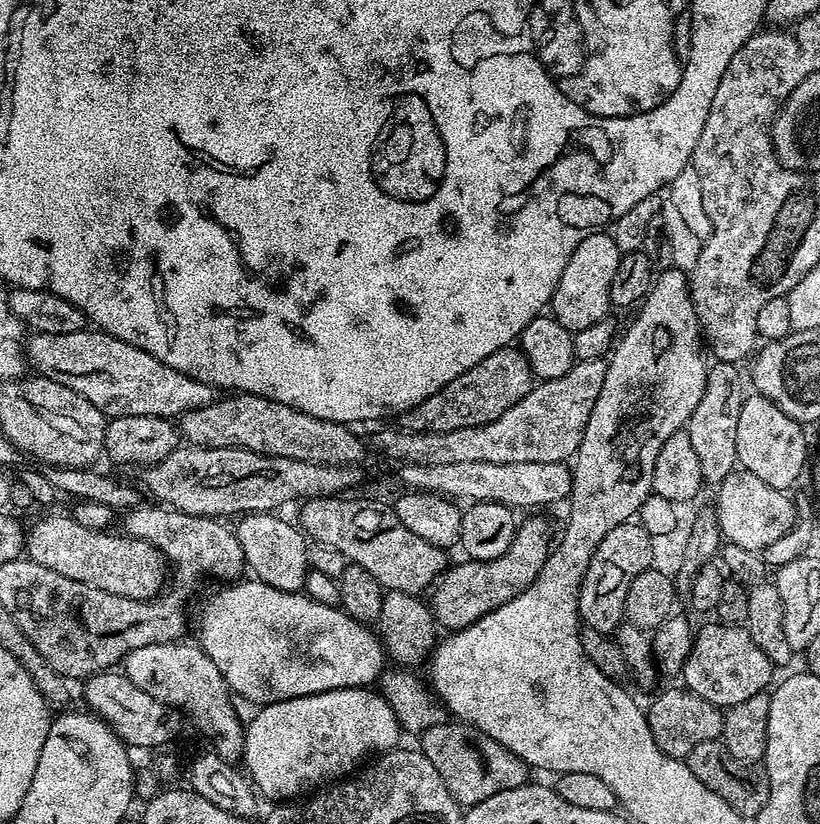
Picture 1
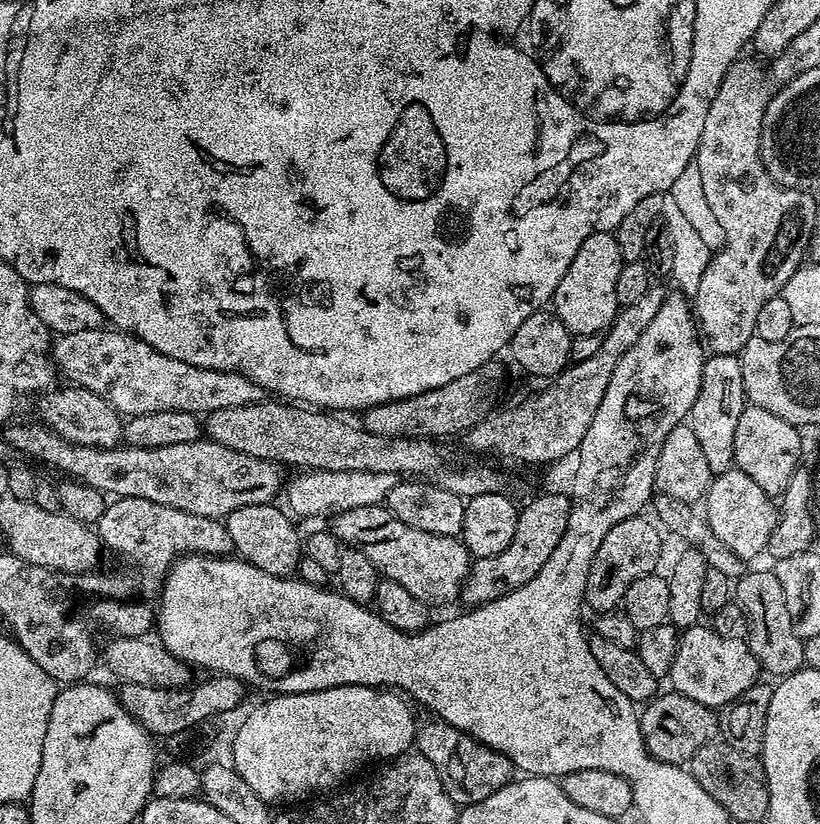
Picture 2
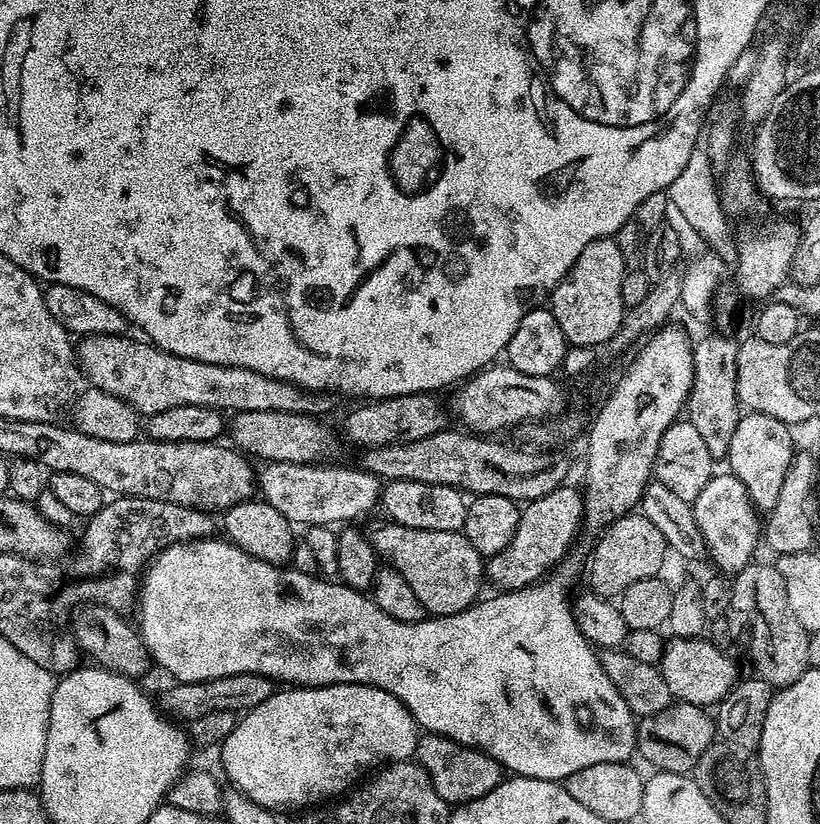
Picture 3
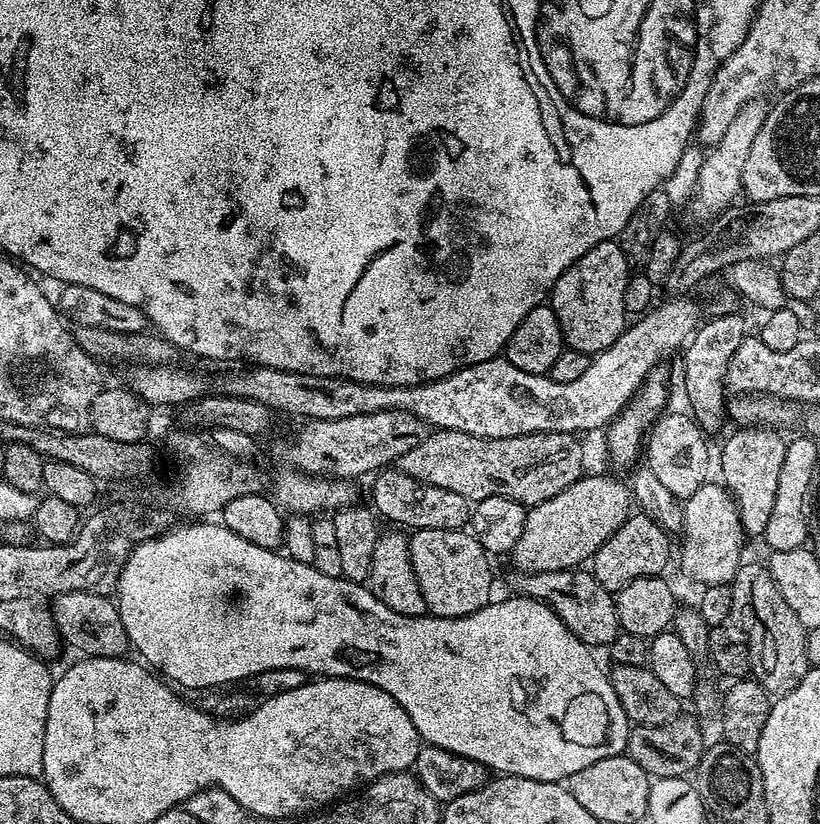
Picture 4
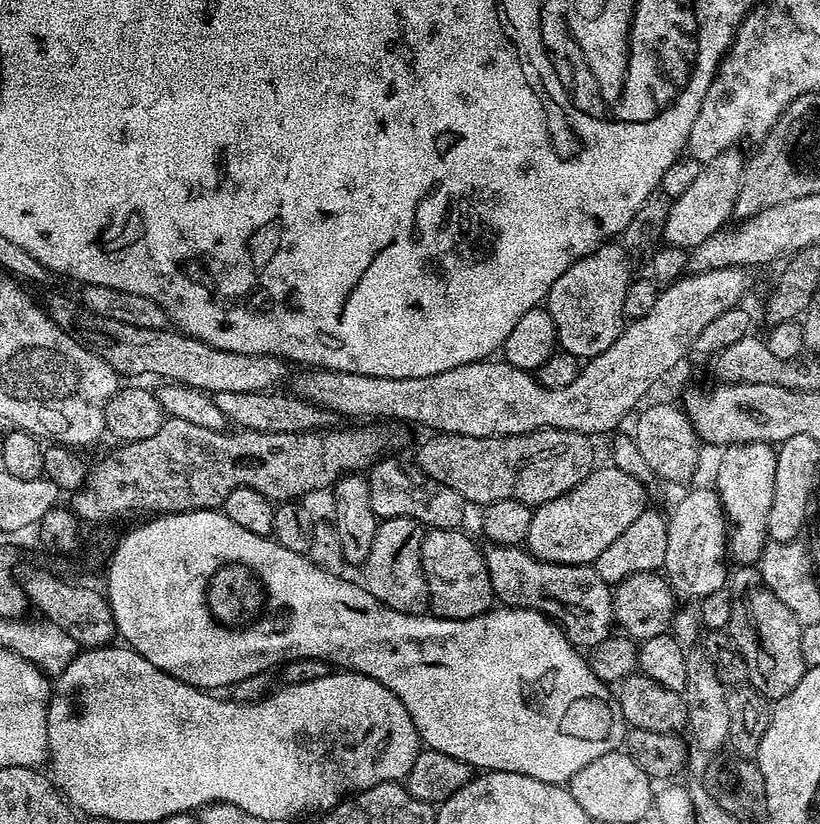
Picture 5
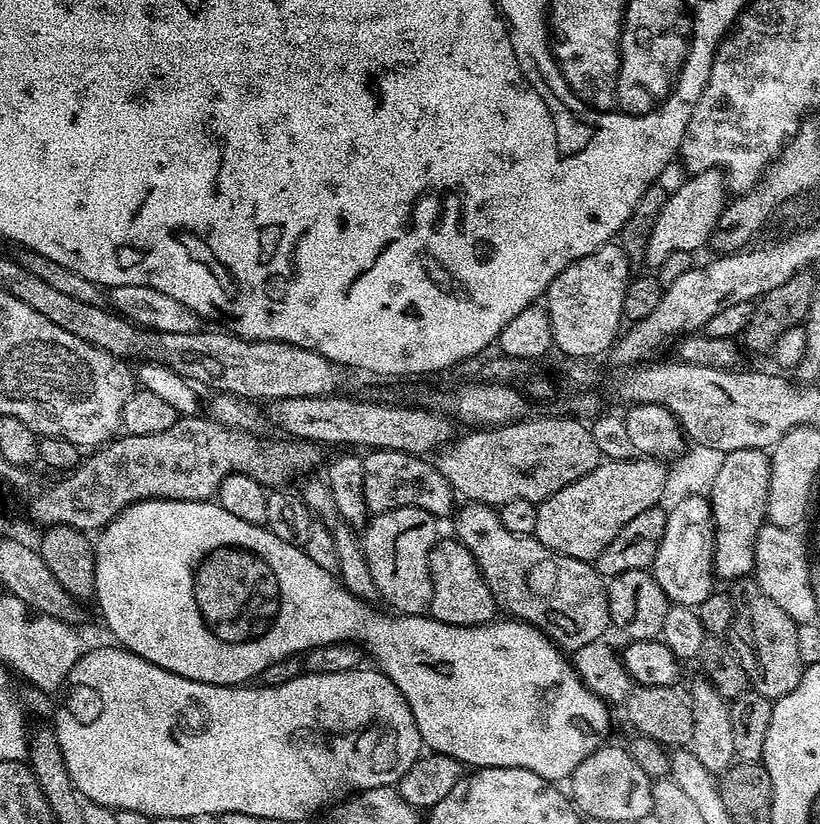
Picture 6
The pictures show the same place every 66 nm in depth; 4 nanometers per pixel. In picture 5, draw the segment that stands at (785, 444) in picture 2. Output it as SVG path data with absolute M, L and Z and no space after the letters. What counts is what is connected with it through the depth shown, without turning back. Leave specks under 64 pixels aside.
M762 442L729 444L716 464L714 491L720 497L728 522L728 555L736 566L759 565L764 545L768 543L770 506L774 503L774 466L776 448Z

